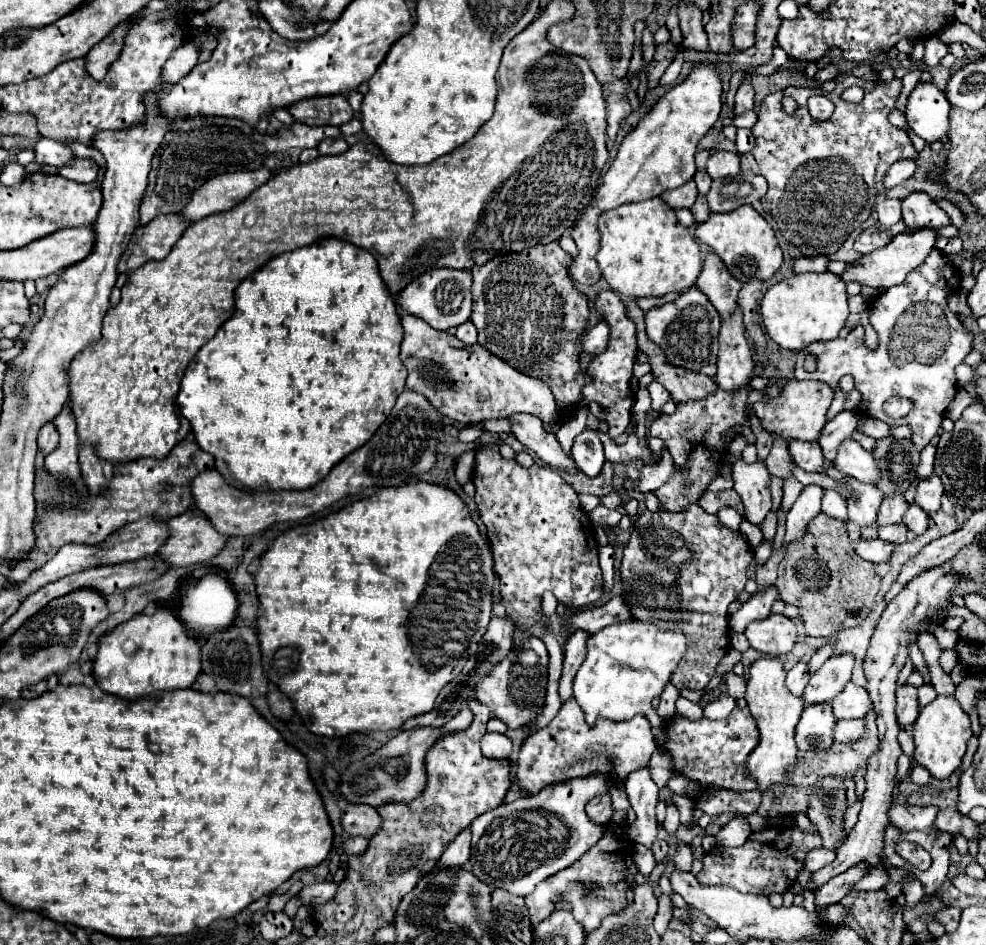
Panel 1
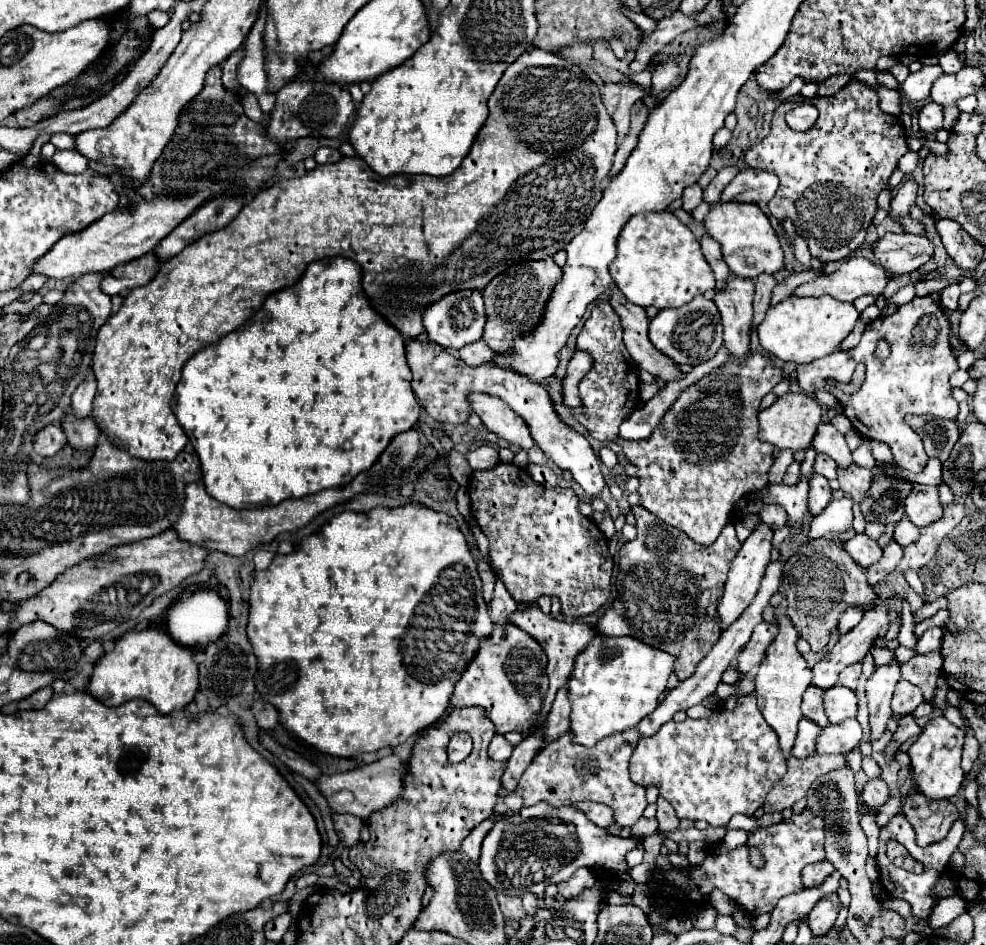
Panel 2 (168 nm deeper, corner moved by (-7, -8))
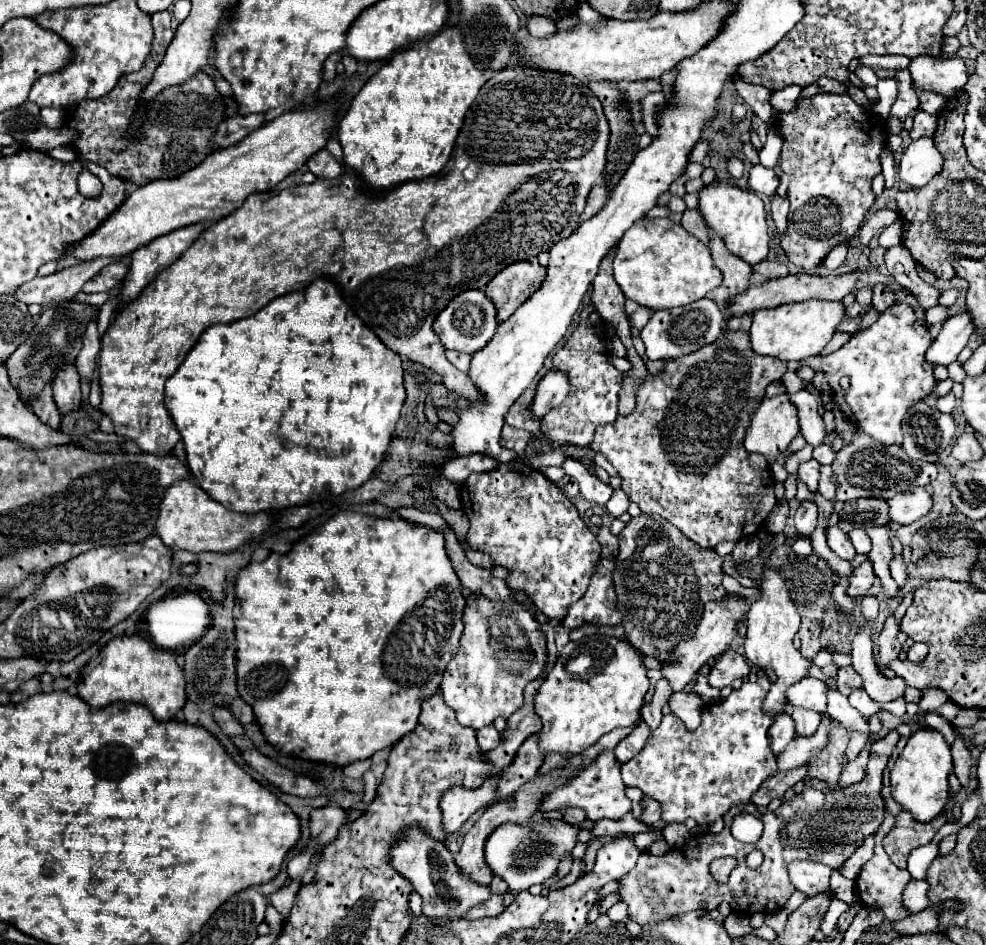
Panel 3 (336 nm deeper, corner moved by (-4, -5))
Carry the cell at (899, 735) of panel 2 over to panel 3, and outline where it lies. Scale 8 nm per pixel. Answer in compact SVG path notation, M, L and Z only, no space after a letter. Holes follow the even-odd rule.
M890 731L886 737L882 737L878 741L878 747L870 749L870 761L866 767L866 777L860 781L860 785L852 785L852 787L838 787L832 789L828 787L828 783L820 781L820 779L810 779L806 781L804 789L800 793L796 793L790 801L784 801L776 811L766 811L760 813L760 819L764 823L764 833L760 837L758 843L754 845L746 845L740 843L732 837L730 833L730 815L726 815L726 827L722 829L722 833L704 833L698 837L690 837L686 845L670 849L668 853L656 857L648 851L640 853L640 859L636 863L636 867L620 877L620 889L616 891L620 895L620 901L628 905L628 917L634 923L656 923L660 919L668 919L672 915L678 913L688 913L688 911L712 911L716 909L720 903L728 903L732 907L732 911L738 913L772 913L772 911L780 911L784 907L784 903L788 901L788 897L796 891L788 879L788 871L786 865L794 859L808 859L808 861L818 861L824 863L832 869L840 869L840 865L864 843L864 839L872 833L876 833L876 829L880 827L882 819L884 819L884 799L880 795L882 791L882 771L892 755L892 749L896 747L900 735L896 731ZM754 849L760 849L764 853L764 861L758 869L750 869L746 865L746 855ZM718 857L734 857L738 861L738 865L730 871L730 877L726 883L718 883L714 881L714 877L710 875L710 863Z

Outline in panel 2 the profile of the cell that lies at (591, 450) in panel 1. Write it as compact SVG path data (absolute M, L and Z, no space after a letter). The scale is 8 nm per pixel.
M411 340L405 344L407 350L407 362L413 372L413 392L417 394L417 400L421 402L423 410L437 422L449 422L449 424L467 424L469 416L473 414L469 404L469 394L483 392L491 394L495 398L501 398L509 408L513 408L515 414L519 414L527 426L531 428L531 436L537 442L537 446L559 466L573 474L575 482L589 494L597 496L603 486L603 474L599 468L599 458L585 436L575 432L571 426L567 426L559 414L555 412L555 404L549 396L549 392L537 384L531 382L531 378L511 370L495 366L495 362L485 362L481 366L467 366L461 358L451 356L443 346L435 342L423 342L423 340Z

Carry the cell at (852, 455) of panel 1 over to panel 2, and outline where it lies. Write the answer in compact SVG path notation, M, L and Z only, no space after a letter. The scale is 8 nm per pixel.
M829 422L819 424L817 434L813 438L813 448L819 450L821 454L831 456L837 462L837 466L843 470L853 464L853 456L851 456L847 442L845 442L845 436Z

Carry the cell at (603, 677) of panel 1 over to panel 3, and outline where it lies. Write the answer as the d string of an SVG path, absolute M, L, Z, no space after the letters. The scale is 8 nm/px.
M616 637L610 639L614 639L614 655L610 659L610 665L602 669L602 673L592 673L584 679L568 673L566 661L570 659L570 655L564 653L562 657L558 657L554 669L540 685L534 697L534 709L544 723L544 729L538 733L538 747L544 755L580 755L612 729L630 727L636 723L650 681L646 677L640 653L630 643L624 643Z

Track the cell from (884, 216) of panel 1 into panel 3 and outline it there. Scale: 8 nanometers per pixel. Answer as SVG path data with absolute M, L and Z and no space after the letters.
M922 137L912 141L900 159L898 175L910 187L926 185L934 175L938 175L944 159L940 151L934 147L932 137Z

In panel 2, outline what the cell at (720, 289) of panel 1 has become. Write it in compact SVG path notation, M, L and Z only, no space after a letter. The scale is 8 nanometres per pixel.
M709 236L701 238L701 248L705 254L705 260L709 262L715 278L717 278L717 290L723 290L723 286L727 286L727 278L731 276L731 270L725 266L723 256L721 256L721 246L719 242L715 242Z

